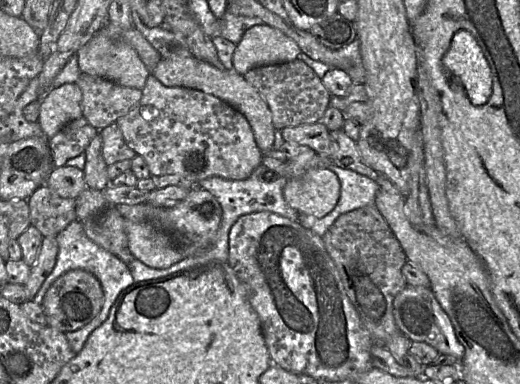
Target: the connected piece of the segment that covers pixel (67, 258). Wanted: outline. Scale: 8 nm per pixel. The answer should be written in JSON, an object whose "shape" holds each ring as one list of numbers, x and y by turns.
{"shape":[[76,220,71,222,56,236,56,238,58,242,58,255,56,264,52,272,43,282,41,288,39,289,33,300,38,304,42,304,45,294,52,286,52,284,60,276,75,269,82,269,93,274,99,280,104,294,104,302,99,314,84,327,76,331,65,333,72,351,75,354,78,354,83,349,91,333,108,318,111,307,120,293,133,285,135,281,131,275,128,265,125,264,116,255,107,252,92,240,90,240,85,234,83,223,81,223,80,221]]}

